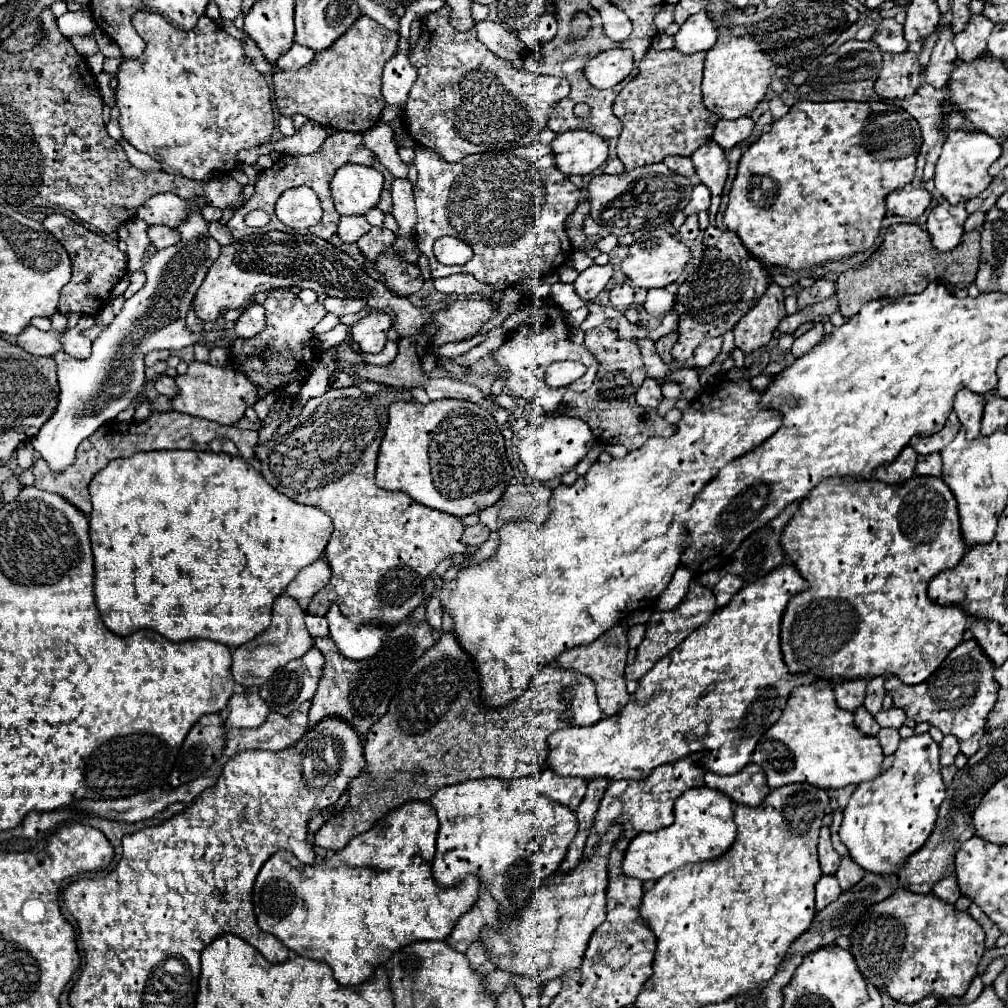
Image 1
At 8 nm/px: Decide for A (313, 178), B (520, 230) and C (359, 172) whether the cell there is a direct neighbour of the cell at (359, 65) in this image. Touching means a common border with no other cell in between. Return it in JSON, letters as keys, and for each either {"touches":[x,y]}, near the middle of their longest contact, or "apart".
{"A":{"touches":[349,131]},"B":"apart","C":"apart"}

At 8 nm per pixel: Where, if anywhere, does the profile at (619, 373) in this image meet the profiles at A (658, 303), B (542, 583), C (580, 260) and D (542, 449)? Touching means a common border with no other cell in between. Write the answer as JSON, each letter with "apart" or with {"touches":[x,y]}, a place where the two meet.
{"A":"apart","B":{"touches":[656,436]},"C":"apart","D":{"touches":[580,419]}}

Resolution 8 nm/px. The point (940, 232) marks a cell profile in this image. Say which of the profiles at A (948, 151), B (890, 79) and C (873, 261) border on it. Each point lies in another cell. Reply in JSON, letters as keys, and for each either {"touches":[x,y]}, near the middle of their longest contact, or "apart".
{"A":{"touches":[953,203]},"B":"apart","C":{"touches":[935,247]}}

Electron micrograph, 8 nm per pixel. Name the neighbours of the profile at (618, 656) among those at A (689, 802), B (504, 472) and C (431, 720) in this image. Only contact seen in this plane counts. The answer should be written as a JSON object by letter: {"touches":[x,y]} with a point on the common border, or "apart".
{"A":"apart","B":"apart","C":{"touches":[590,679]}}

